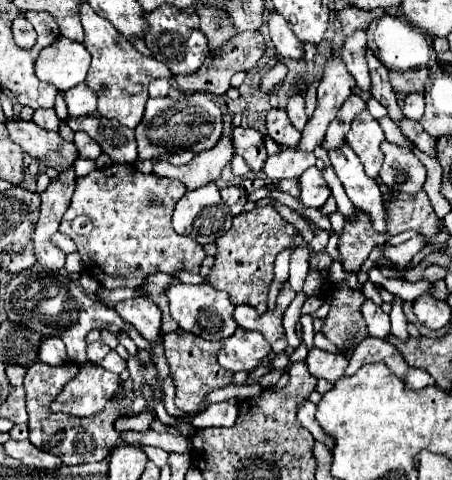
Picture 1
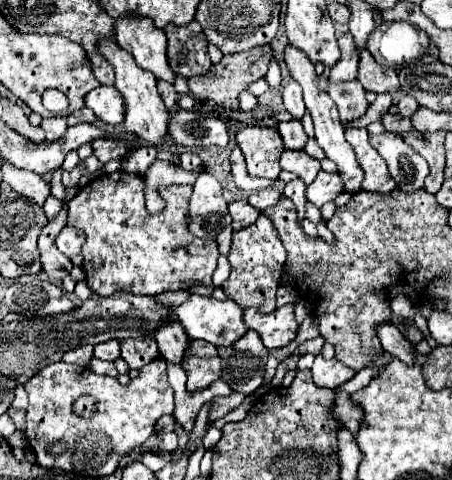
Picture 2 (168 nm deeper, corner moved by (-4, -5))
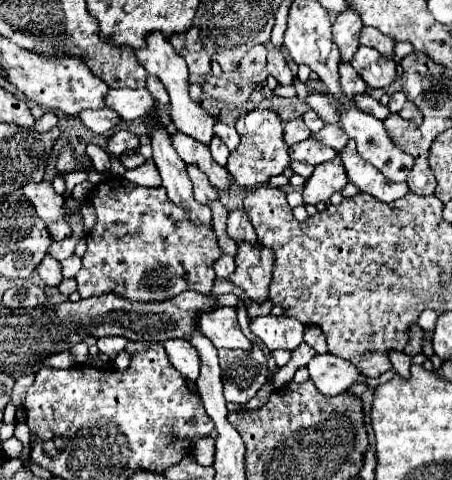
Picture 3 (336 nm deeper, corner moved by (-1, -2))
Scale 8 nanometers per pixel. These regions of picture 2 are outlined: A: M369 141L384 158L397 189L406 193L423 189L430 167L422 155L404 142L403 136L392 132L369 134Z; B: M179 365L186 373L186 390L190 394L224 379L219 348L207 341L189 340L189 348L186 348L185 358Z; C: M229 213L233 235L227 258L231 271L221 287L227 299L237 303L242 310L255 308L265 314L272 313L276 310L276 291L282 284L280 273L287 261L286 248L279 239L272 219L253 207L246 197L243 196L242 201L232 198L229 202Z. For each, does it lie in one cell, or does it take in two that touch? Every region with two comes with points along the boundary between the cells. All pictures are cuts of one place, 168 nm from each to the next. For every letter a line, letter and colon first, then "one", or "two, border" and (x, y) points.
A: one
B: one
C: two, border (262, 211), (253, 222), (233, 231)

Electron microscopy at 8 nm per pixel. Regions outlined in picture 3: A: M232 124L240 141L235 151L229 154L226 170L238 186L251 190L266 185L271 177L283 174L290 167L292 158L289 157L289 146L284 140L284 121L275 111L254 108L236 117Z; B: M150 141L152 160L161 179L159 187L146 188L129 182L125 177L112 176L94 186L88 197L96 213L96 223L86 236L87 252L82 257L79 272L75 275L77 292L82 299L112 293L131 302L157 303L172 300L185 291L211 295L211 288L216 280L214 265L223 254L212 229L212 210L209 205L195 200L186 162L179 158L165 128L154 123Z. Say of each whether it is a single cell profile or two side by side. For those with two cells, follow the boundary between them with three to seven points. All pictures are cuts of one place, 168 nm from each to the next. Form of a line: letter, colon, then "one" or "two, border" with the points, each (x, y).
A: one
B: two, border (160, 184), (166, 196), (173, 203), (181, 207), (191, 220), (205, 223), (211, 227)

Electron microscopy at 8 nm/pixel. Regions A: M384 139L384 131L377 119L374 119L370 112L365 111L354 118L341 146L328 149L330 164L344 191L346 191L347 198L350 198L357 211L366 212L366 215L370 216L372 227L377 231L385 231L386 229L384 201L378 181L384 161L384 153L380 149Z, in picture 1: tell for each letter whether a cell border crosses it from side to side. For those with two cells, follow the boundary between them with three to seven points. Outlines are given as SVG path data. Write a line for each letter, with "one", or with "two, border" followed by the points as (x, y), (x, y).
A: two, border (344, 141), (357, 156), (363, 170), (377, 180)

